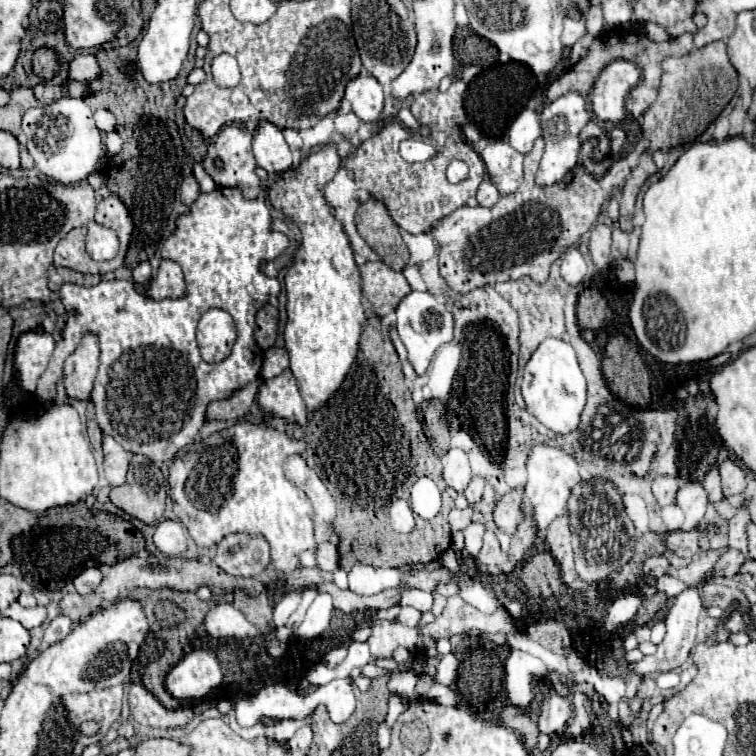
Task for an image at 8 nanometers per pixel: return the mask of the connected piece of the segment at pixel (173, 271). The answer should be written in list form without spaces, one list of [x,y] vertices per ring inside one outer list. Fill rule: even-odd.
[[[162,261],[158,275],[148,285],[144,297],[162,301],[162,299],[180,297],[180,295],[184,295],[184,277],[182,277],[180,265],[174,261]]]

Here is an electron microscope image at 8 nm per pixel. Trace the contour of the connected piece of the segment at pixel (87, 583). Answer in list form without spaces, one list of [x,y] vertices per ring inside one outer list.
[[[92,567],[92,569],[82,571],[82,573],[74,579],[74,587],[76,587],[76,591],[78,591],[80,595],[86,595],[86,593],[92,593],[92,591],[98,587],[100,581],[102,581],[100,569],[98,569],[98,567]]]

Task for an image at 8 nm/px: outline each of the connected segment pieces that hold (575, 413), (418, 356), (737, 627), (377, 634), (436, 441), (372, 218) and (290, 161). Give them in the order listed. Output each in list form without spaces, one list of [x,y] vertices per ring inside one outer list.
[[[554,337],[540,343],[524,367],[522,397],[526,401],[526,411],[554,433],[572,433],[578,429],[586,405],[586,379],[570,343]]]
[[[412,291],[402,299],[402,303],[396,307],[396,329],[402,339],[402,343],[408,349],[408,361],[412,363],[414,371],[422,375],[434,355],[434,351],[442,345],[452,341],[452,313],[430,293]]]
[[[734,611],[730,617],[726,619],[726,627],[731,634],[737,634],[746,626],[745,617],[740,611]]]
[[[376,617],[368,645],[374,655],[390,657],[396,647],[420,649],[420,637],[418,637],[418,631],[412,627],[406,627],[398,621],[384,621]]]
[[[438,399],[420,405],[420,421],[436,455],[444,455],[450,447],[450,423],[444,419],[444,403]]]
[[[368,197],[358,205],[356,225],[362,239],[382,257],[388,267],[396,271],[402,271],[406,267],[408,247],[380,199]]]
[[[258,121],[252,139],[256,163],[268,173],[280,173],[294,165],[294,155],[288,149],[282,131],[270,121]]]

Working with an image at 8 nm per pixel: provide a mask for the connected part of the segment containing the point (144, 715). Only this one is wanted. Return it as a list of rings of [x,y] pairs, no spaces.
[[[132,683],[128,687],[128,705],[130,715],[136,723],[146,727],[158,727],[158,729],[174,729],[174,727],[186,727],[194,719],[194,711],[190,707],[168,711],[162,707],[162,703],[144,687]]]

